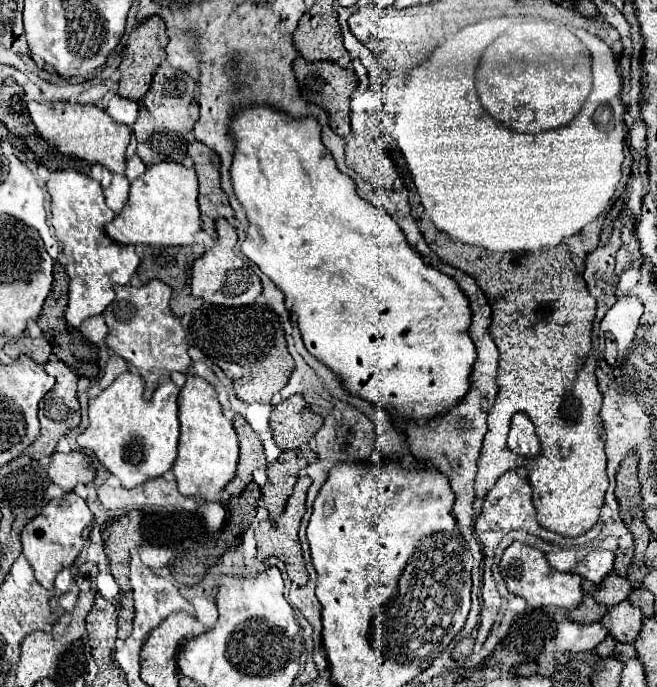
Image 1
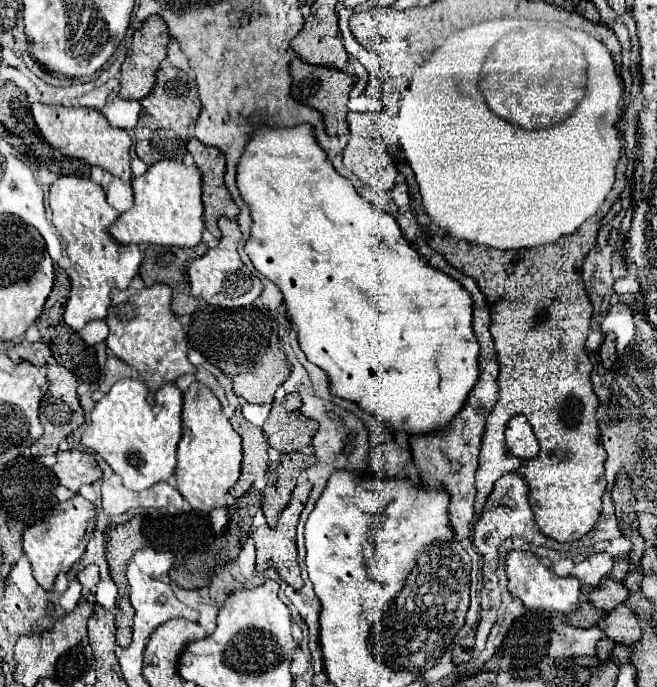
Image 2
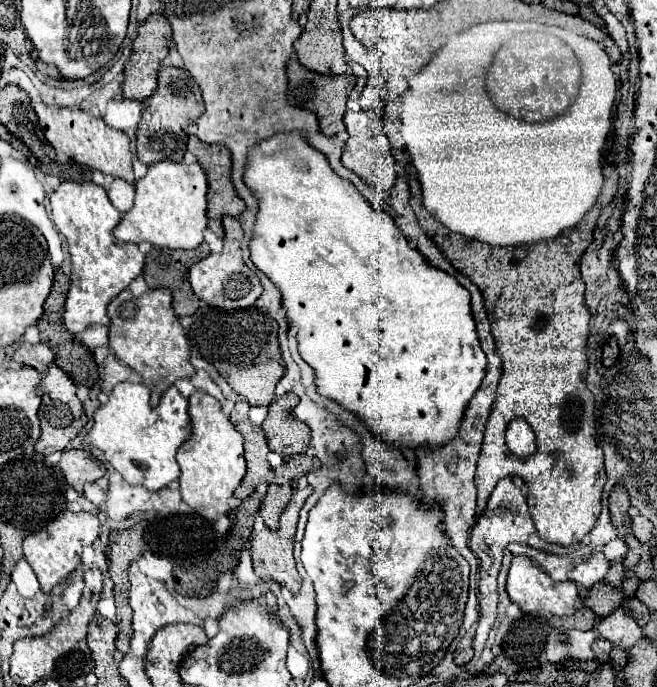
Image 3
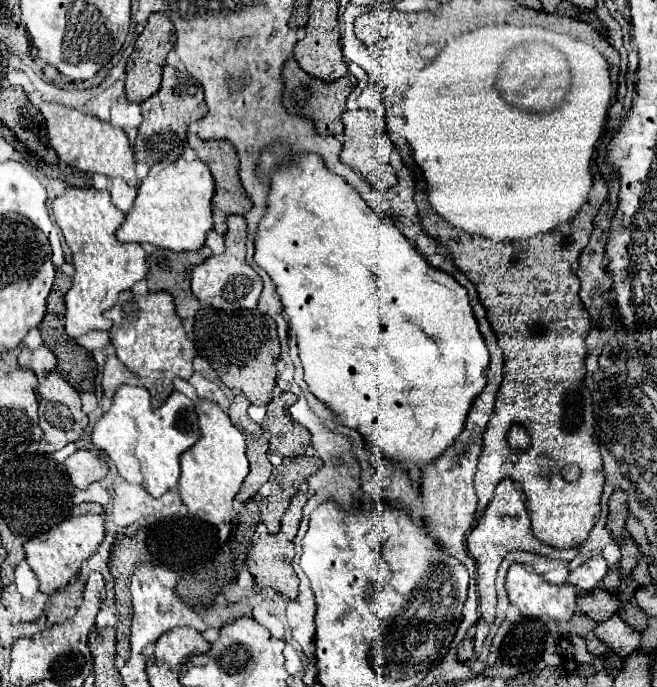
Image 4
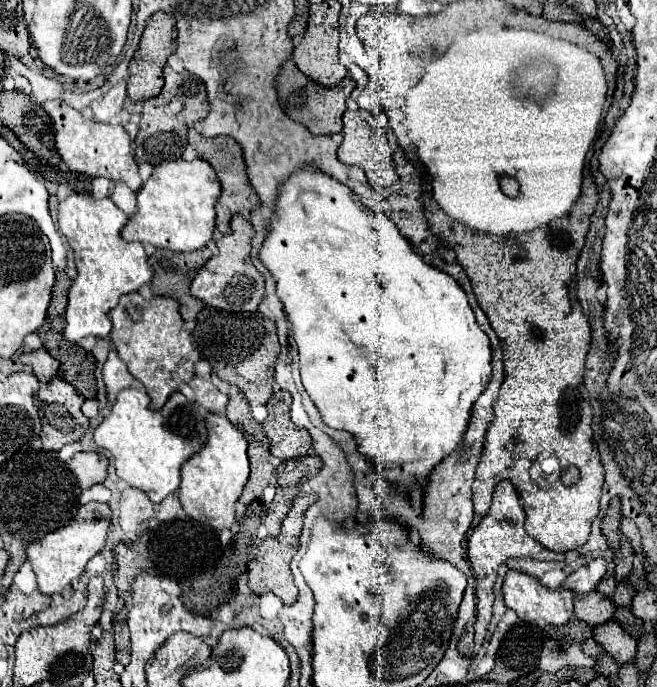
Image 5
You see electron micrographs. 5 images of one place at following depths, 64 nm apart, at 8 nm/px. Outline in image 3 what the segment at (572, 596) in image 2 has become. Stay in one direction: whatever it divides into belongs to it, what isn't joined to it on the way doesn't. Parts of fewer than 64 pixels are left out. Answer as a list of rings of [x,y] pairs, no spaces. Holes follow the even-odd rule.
[[[514,556],[512,566],[508,572],[506,580],[506,592],[514,604],[520,606],[522,612],[528,614],[541,614],[541,612],[550,612],[554,616],[572,616],[576,612],[576,600],[578,600],[578,590],[574,582],[552,582],[546,572],[542,572],[538,566],[530,562],[526,556]]]

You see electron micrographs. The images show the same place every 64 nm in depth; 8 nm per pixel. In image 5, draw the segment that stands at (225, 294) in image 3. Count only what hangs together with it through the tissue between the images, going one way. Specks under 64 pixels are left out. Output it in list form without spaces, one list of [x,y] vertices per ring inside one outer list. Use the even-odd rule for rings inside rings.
[[[234,216],[230,226],[232,226],[232,234],[222,236],[216,242],[220,252],[200,268],[190,290],[196,298],[200,298],[212,308],[224,312],[256,312],[264,296],[264,276],[250,262],[250,242],[252,242],[254,228],[244,216]]]

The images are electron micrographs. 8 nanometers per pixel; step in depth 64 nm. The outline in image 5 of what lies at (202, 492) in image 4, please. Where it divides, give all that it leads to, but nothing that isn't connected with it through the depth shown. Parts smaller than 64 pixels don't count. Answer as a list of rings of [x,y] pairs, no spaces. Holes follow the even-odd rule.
[[[208,414],[206,422],[208,422],[208,442],[196,456],[184,462],[178,498],[192,520],[206,524],[214,530],[222,530],[222,528],[230,528],[236,522],[234,504],[242,494],[240,488],[244,488],[250,474],[248,456],[246,456],[248,442],[244,434],[226,416]]]

